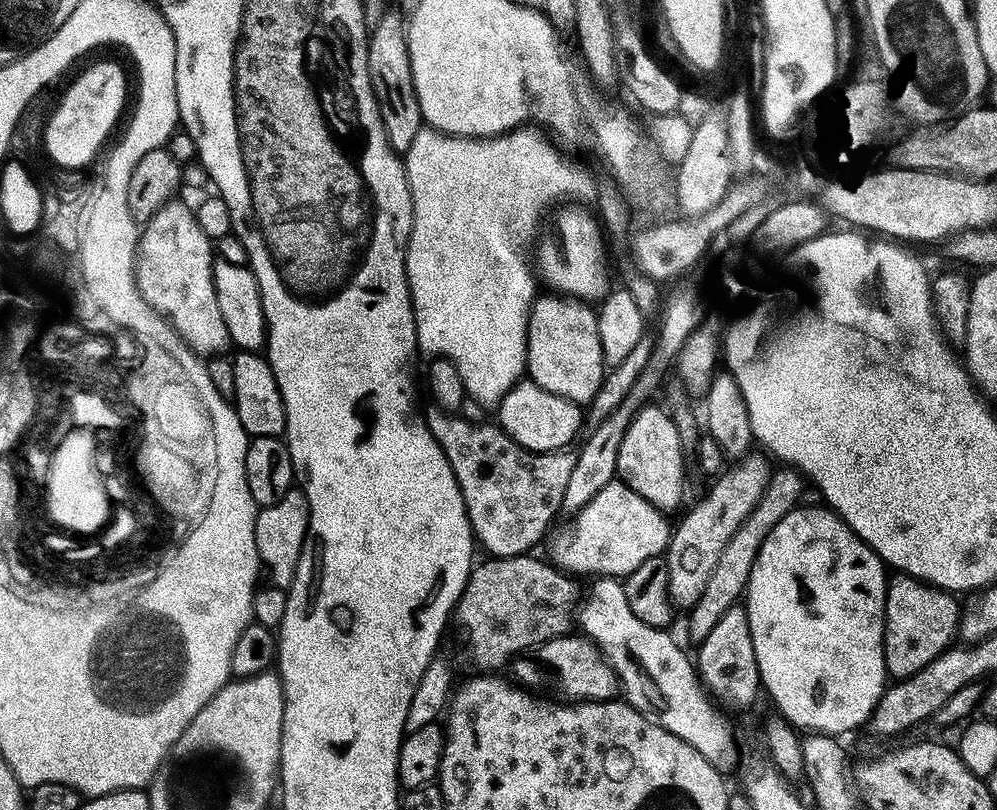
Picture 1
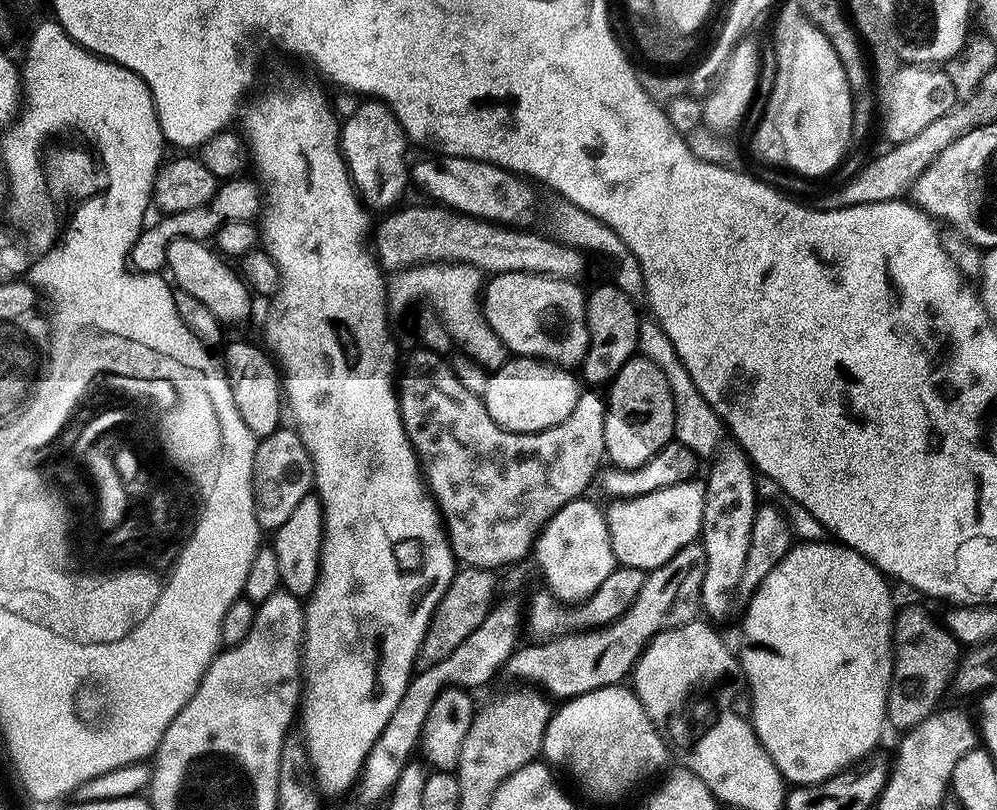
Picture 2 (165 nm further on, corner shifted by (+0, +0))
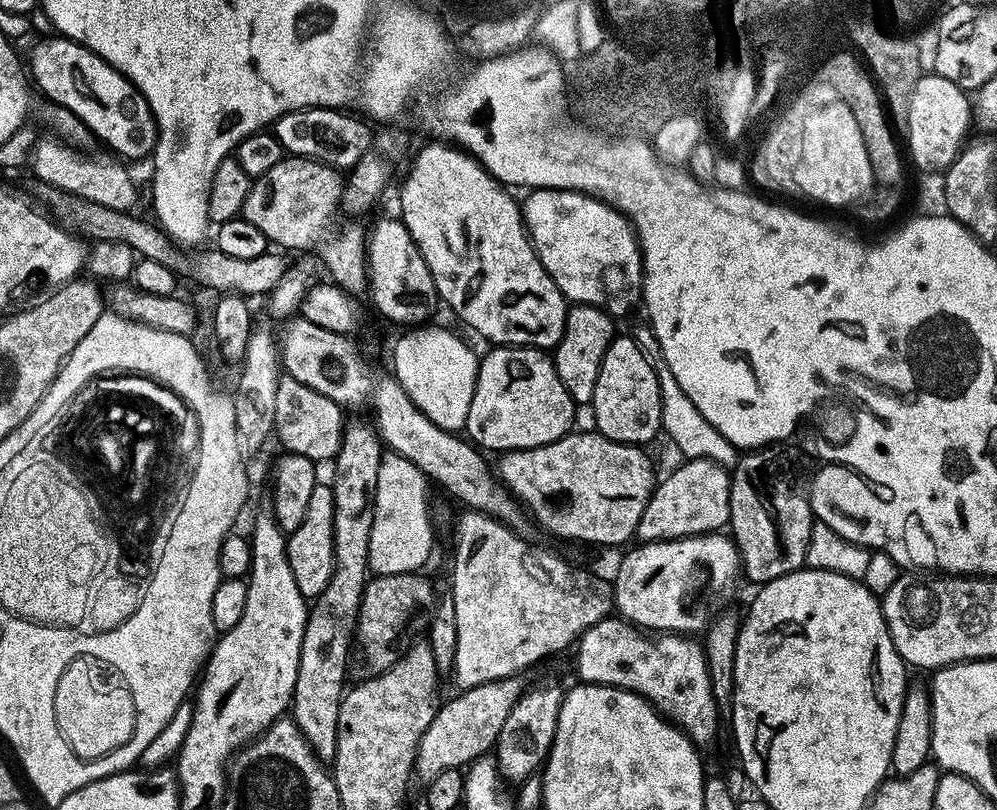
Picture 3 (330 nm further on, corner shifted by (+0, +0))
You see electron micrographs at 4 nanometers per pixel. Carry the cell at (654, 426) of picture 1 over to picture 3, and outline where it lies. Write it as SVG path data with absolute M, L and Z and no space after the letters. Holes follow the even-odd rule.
M620 334L613 338L602 358L598 386L594 386L590 405L590 411L596 415L595 431L614 442L639 446L648 446L656 435L659 437L662 432L662 394L656 373L652 361L631 335Z

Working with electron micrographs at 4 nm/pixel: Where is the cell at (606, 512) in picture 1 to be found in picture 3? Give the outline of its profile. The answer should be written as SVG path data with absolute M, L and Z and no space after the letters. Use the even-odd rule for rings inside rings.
M712 460L683 461L655 491L639 522L637 537L644 542L675 540L723 529L729 520L730 474ZM723 526L723 527L722 527Z

